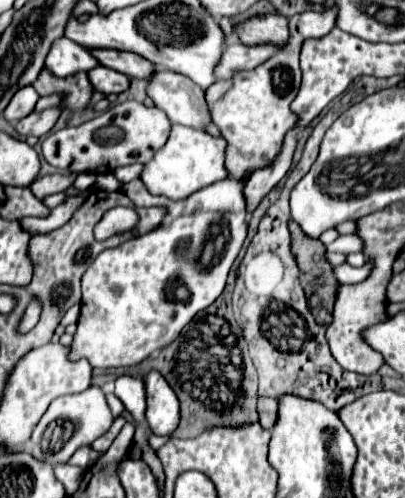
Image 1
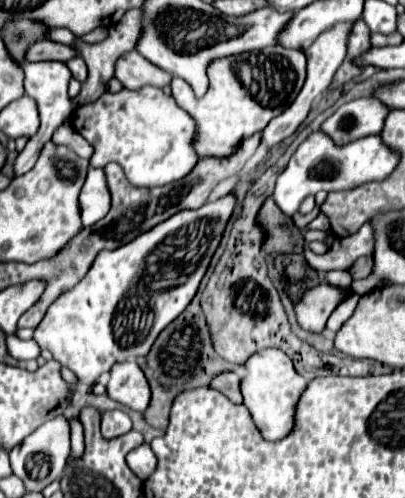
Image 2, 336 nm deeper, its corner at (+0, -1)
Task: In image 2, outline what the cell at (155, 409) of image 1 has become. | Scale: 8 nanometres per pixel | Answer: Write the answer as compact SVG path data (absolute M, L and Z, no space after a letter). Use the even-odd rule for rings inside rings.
M134 360L118 362L110 370L110 380L106 384L106 394L138 412L144 412L146 404L150 404L150 388L146 376Z

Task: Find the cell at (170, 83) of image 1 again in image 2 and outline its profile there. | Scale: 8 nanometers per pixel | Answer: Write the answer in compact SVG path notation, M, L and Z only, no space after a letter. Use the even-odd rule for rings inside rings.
M138 50L126 52L116 60L114 76L128 90L138 90L146 84L158 86L158 88L164 88L170 84L170 74L150 64Z

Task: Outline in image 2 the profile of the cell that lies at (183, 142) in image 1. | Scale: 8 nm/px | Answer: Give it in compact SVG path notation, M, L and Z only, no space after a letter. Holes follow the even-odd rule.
M142 86L138 90L122 88L116 94L102 94L94 102L76 106L70 124L94 148L90 166L98 168L108 162L118 162L134 186L154 188L170 184L186 176L200 160L192 148L194 120L174 104L170 94L156 86Z

